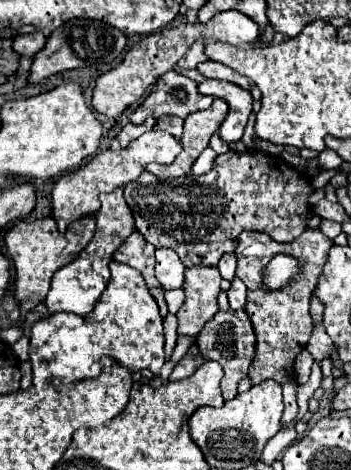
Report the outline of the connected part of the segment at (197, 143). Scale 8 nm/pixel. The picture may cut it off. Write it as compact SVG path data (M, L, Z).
M215 99L207 111L199 111L199 113L193 113L191 117L187 117L183 137L181 137L181 145L183 145L181 155L167 167L159 167L159 165L151 163L151 165L147 165L147 171L151 171L159 179L189 175L195 159L209 145L211 135L219 129L227 111L229 111L229 105L223 99Z

